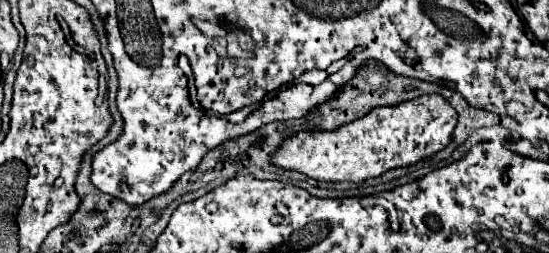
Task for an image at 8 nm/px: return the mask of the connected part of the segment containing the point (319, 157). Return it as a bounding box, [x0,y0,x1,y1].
[270,95,458,183]

